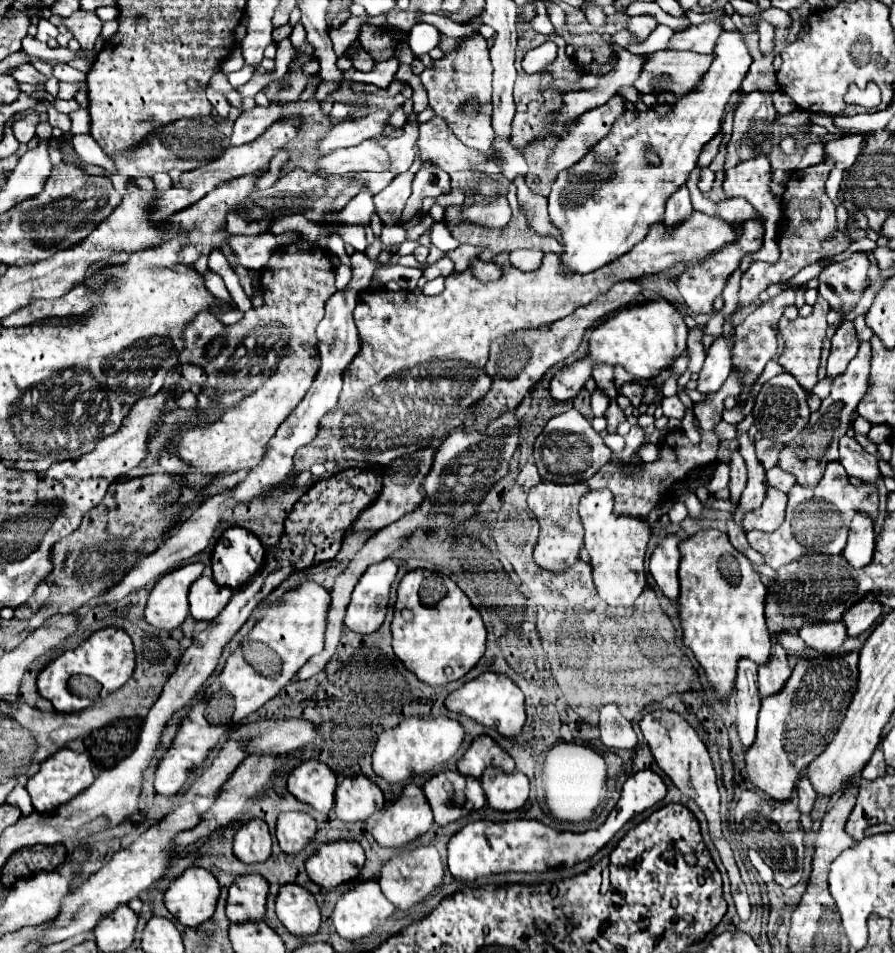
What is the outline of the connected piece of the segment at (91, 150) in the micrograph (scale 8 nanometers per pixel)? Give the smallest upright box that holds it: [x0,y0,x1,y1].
[73,133,115,175]

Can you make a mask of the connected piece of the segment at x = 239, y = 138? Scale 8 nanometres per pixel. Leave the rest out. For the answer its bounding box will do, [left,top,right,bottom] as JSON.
[231,103,283,145]

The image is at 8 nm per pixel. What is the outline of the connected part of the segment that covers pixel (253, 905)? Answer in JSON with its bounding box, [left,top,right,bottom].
[227,873,267,923]

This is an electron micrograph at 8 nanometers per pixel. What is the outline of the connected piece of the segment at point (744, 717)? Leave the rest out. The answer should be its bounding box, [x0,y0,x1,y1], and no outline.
[735,661,759,749]

